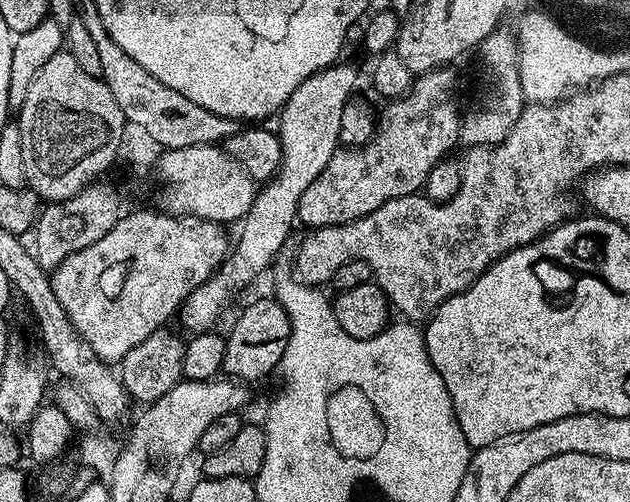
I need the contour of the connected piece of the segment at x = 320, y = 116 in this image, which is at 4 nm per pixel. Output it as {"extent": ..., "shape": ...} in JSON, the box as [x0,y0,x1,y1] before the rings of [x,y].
{"extent":[178,61,358,333],"shape":[[[338,61],[329,64],[328,68],[316,71],[306,81],[302,81],[294,93],[290,95],[284,106],[278,113],[279,125],[276,125],[276,132],[280,138],[282,149],[282,161],[280,167],[267,184],[263,184],[256,194],[255,200],[251,203],[250,209],[244,216],[241,225],[242,231],[238,241],[233,244],[228,258],[219,265],[215,274],[211,275],[205,282],[194,289],[182,304],[178,320],[188,333],[199,333],[211,330],[218,317],[223,313],[228,303],[244,288],[246,288],[256,277],[260,276],[272,263],[276,255],[285,245],[293,225],[296,225],[302,193],[306,191],[317,179],[322,169],[329,164],[330,157],[336,152],[340,145],[339,122],[342,121],[342,110],[353,96],[353,89],[358,83],[358,71],[354,64],[346,61]]]}

